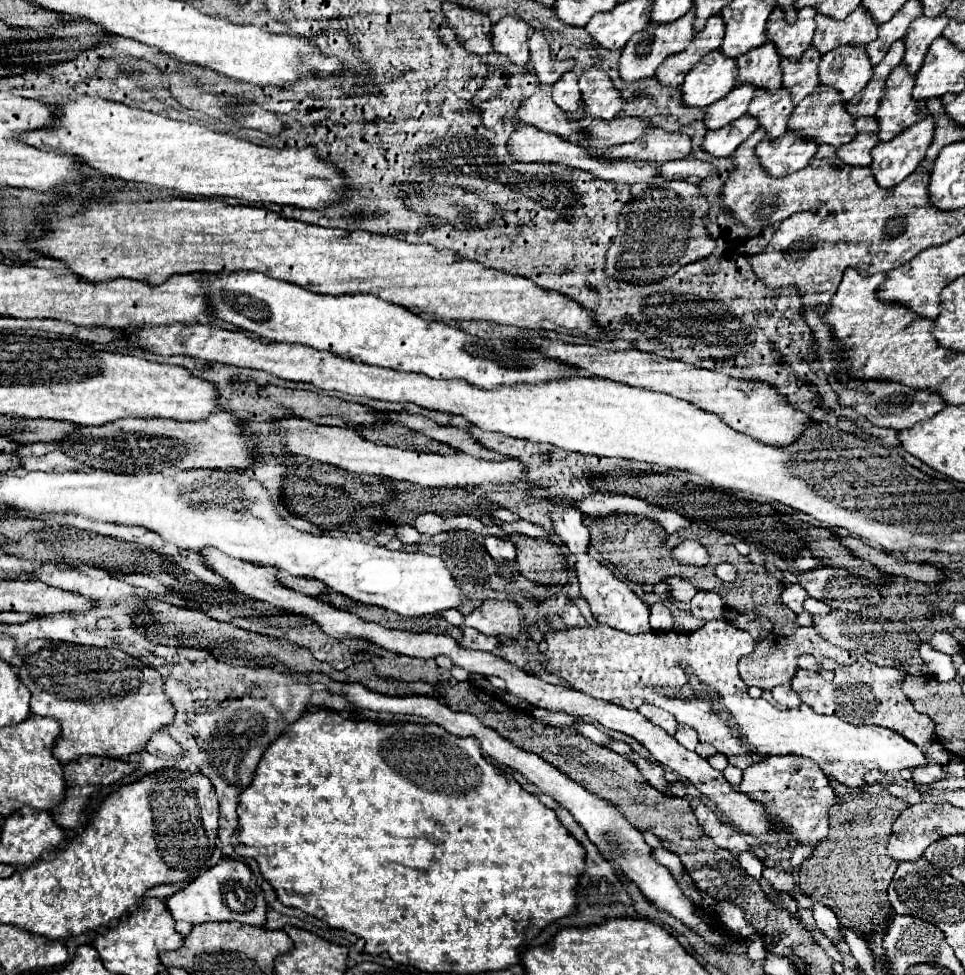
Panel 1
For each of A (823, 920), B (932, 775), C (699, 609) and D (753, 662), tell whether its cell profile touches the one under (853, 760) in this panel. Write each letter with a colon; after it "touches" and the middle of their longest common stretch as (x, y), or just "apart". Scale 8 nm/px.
A: apart
B: touches (919, 766)
C: touches (715, 618)
D: touches (739, 661)

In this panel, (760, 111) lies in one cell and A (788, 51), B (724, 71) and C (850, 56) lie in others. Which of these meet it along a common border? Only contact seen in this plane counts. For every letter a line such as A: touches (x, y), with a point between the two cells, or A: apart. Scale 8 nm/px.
A: apart
B: apart
C: apart

